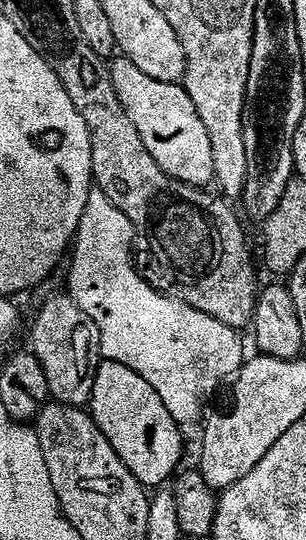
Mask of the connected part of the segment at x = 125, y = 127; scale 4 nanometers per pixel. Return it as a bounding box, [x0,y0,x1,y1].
[51,40,169,224]

